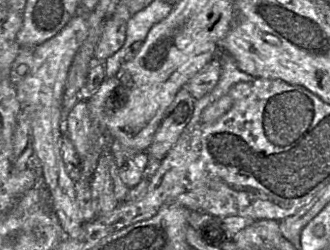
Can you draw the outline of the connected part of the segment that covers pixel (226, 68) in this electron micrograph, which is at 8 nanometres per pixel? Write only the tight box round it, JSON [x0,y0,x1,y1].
[190,53,255,125]

